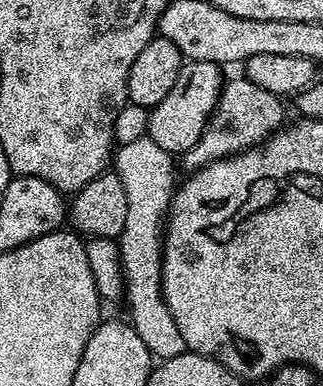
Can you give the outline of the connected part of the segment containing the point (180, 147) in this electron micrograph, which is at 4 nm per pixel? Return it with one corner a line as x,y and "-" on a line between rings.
188,62
178,72
178,80
174,88
170,88
166,100
162,104
151,107
148,115
147,137
158,144
158,148
166,148
173,156
183,156
187,150
194,148
212,118
224,88
225,75
220,75
221,67
214,62

